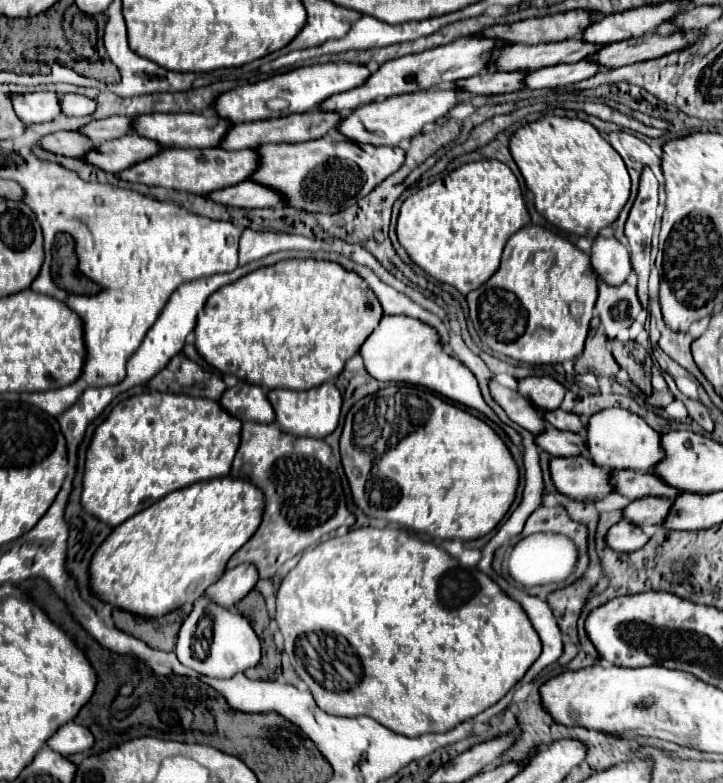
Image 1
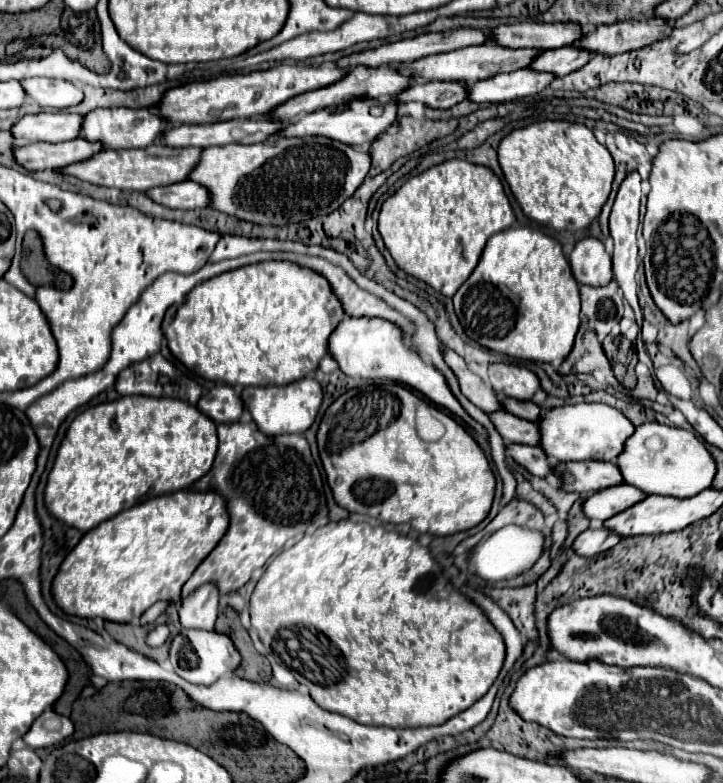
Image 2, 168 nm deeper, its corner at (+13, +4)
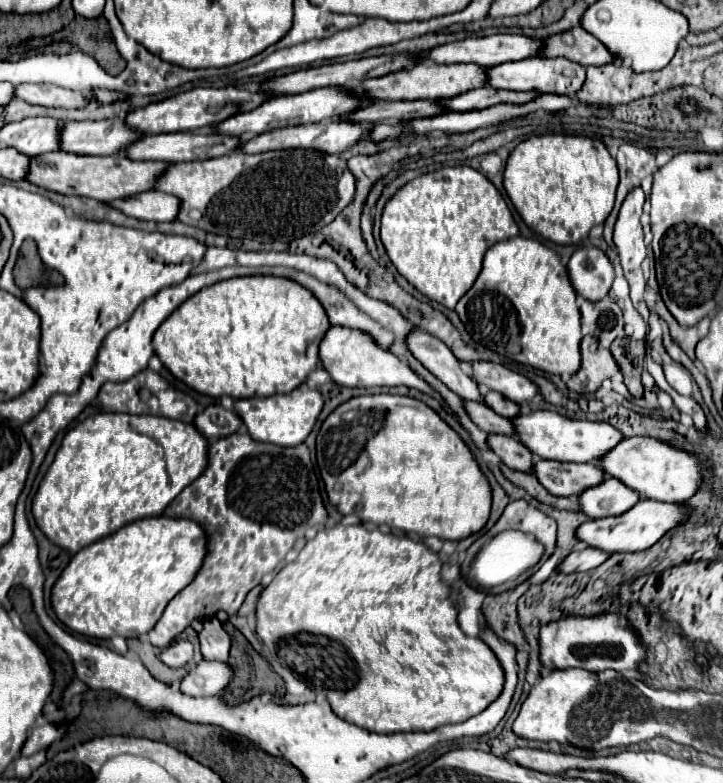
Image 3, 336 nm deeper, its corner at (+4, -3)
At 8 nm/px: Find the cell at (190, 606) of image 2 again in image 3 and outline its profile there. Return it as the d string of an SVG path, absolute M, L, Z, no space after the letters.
M219 619L203 621L203 629L199 633L199 643L201 643L201 653L205 659L227 661L231 641Z

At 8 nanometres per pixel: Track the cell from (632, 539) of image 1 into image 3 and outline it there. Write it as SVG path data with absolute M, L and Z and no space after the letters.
M585 547L581 551L573 551L561 565L559 571L563 573L573 573L573 571L589 571L599 567L603 561L609 559L609 553L603 549L595 549L595 547Z

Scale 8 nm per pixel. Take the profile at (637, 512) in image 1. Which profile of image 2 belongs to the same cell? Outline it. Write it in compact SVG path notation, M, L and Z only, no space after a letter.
M630 484L610 486L608 490L598 490L598 492L590 494L584 500L582 510L592 520L592 524L602 524L606 518L634 506L642 498L646 498L646 494L642 494L642 490L638 490Z

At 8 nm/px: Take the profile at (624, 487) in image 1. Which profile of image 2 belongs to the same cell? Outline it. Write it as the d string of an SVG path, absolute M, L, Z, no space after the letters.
M566 462L556 464L554 474L562 480L562 490L576 494L622 484L620 470L614 462Z

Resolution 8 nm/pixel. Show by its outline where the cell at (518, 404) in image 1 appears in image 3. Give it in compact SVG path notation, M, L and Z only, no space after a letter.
M415 331L411 333L407 343L411 353L461 399L483 403L483 393L479 385L461 371L459 359L451 353L451 349L443 341L425 331Z

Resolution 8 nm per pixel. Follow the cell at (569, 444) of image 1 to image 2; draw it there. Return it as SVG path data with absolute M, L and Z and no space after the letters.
M496 410L488 414L490 422L502 434L504 442L516 442L516 444L540 444L540 432L534 422L526 422L522 418L516 418L504 410Z

